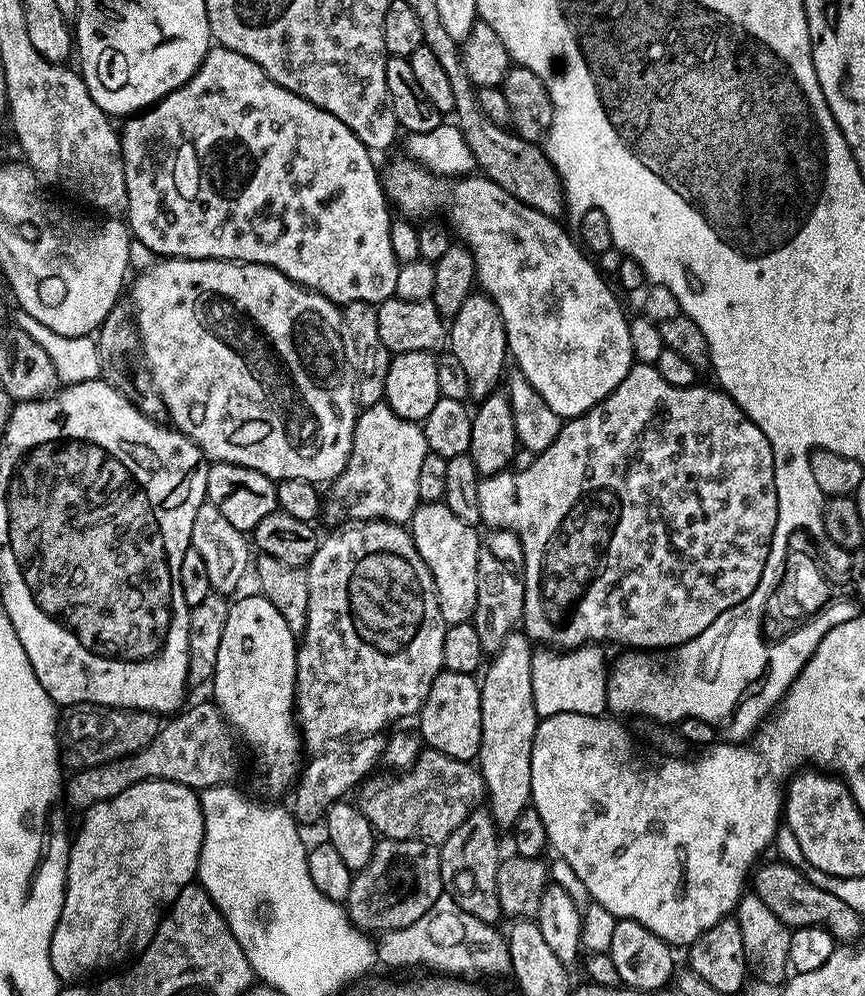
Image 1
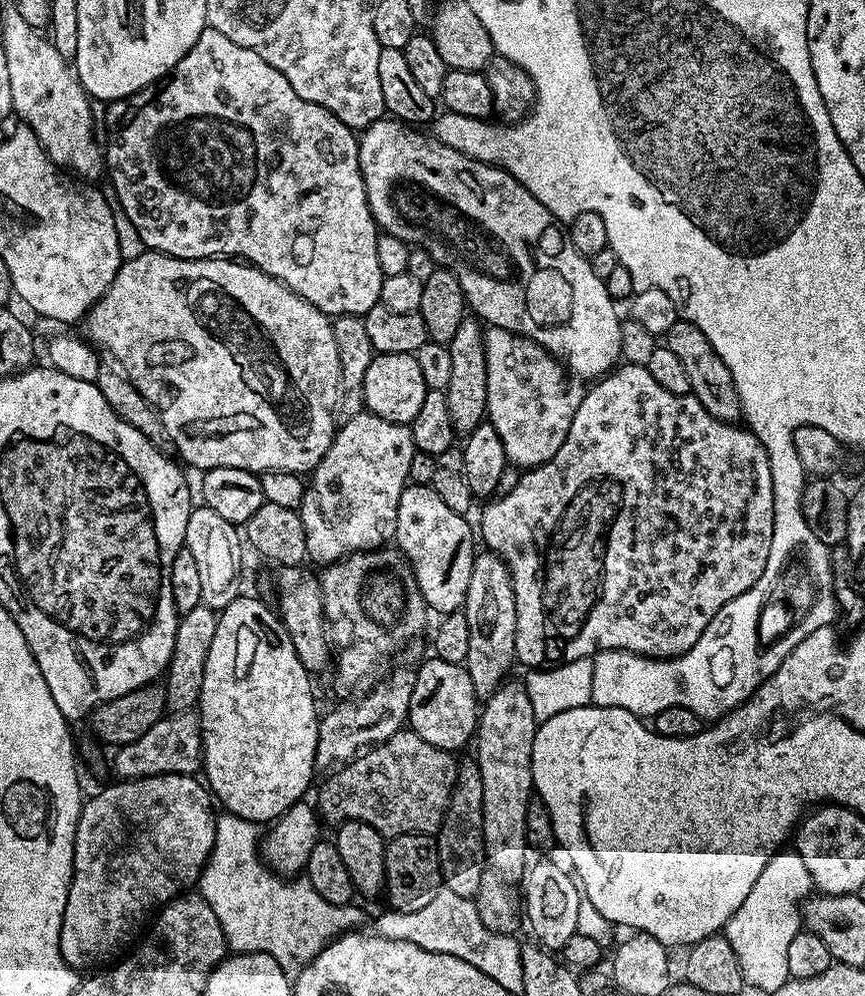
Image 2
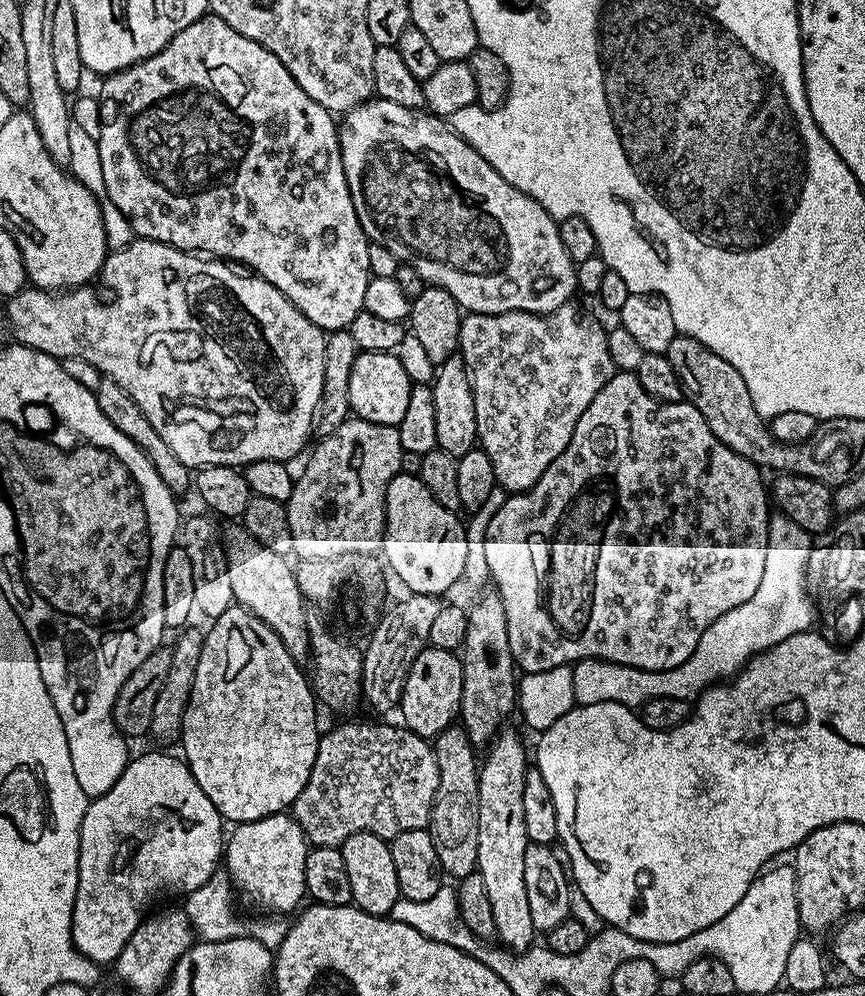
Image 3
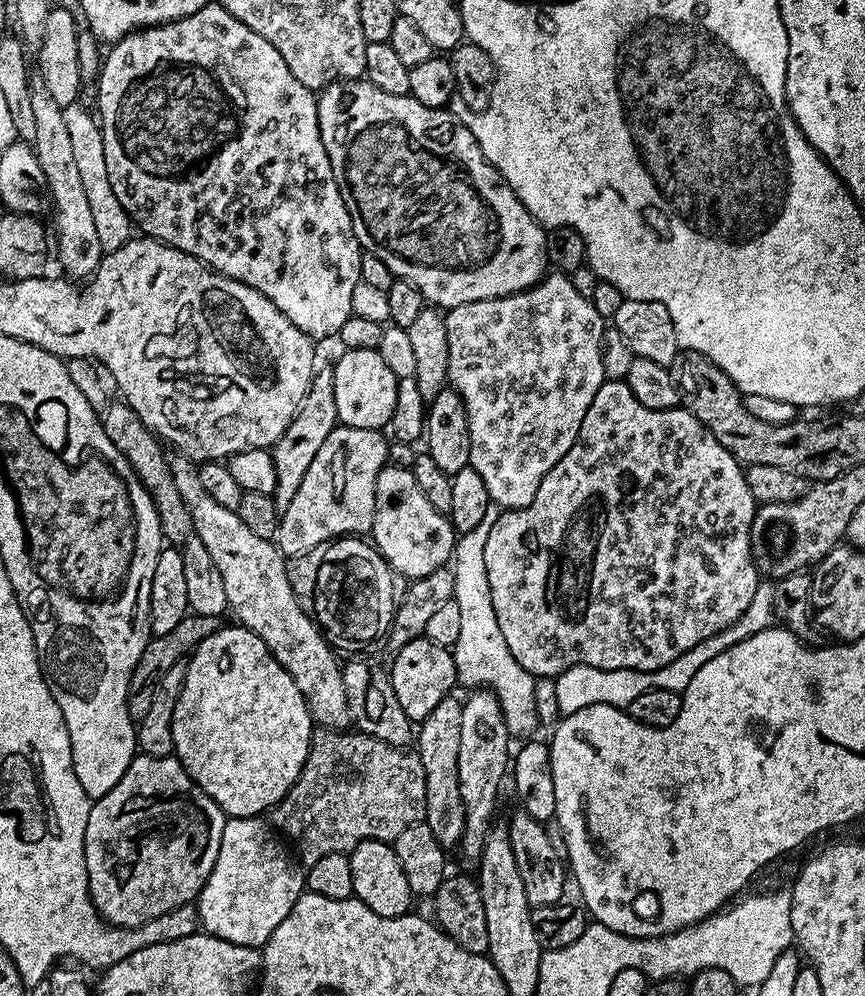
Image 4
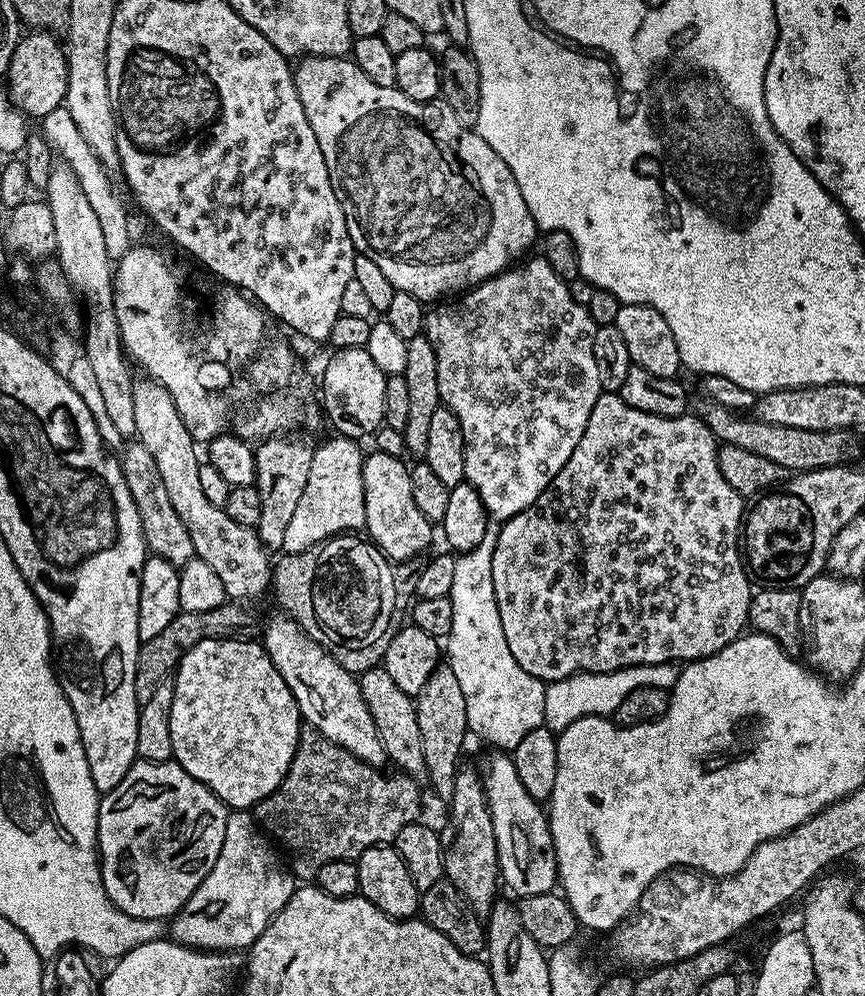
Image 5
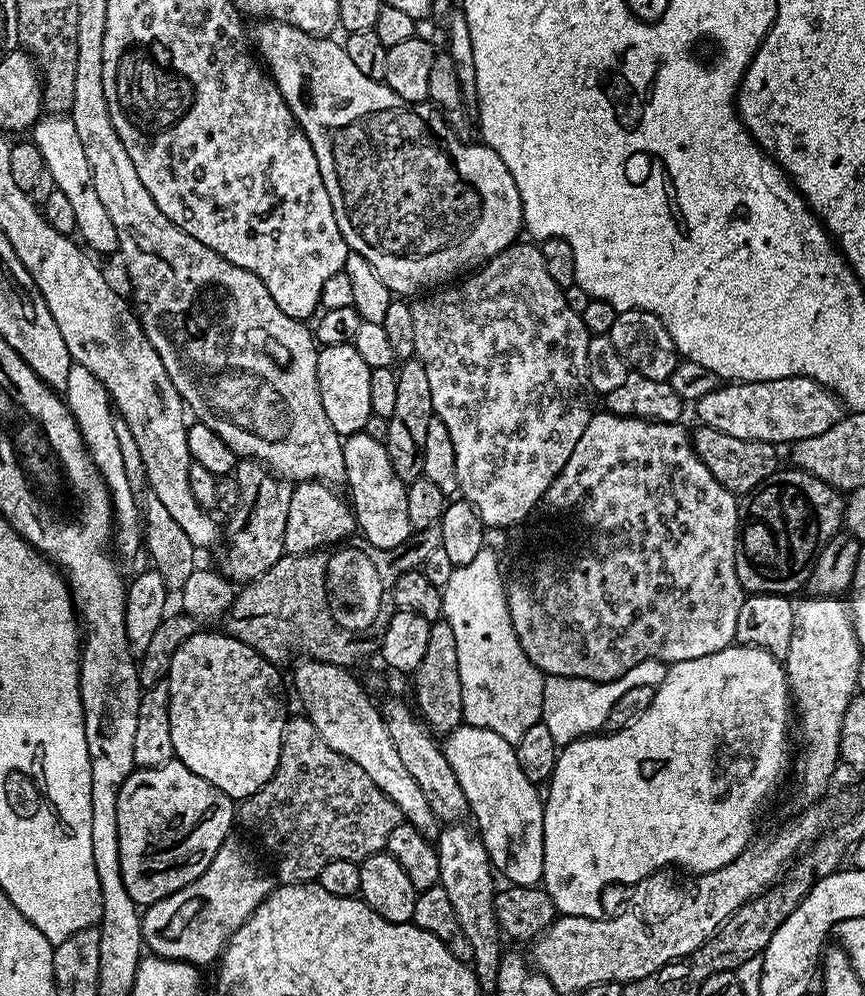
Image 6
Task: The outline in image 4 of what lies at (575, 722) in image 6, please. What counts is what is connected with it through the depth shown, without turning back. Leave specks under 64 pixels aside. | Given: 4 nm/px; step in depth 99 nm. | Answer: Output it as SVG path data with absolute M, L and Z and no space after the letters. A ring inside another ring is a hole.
M733 626L724 629L718 636L704 639L698 646L694 646L686 654L680 655L674 662L659 668L656 672L635 671L633 668L619 668L618 670L604 671L598 667L585 664L575 664L555 677L554 696L561 715L576 713L594 704L614 705L616 708L627 708L630 702L638 698L639 694L646 693L652 688L670 689L681 693L688 688L694 674L704 665L704 661L712 659L717 654L732 647L741 639L739 627Z

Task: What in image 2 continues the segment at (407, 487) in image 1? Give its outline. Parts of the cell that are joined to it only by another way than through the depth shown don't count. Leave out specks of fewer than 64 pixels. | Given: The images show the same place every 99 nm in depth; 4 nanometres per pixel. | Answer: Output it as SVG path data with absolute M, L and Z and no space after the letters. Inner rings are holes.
M360 410L357 416L339 425L332 444L320 459L320 465L310 473L312 481L307 481L298 509L306 534L307 559L313 560L313 565L327 566L343 560L345 556L351 556L353 552L379 549L395 537L398 506L409 483L410 462L416 452L416 443L412 441L409 425L391 424L370 411Z

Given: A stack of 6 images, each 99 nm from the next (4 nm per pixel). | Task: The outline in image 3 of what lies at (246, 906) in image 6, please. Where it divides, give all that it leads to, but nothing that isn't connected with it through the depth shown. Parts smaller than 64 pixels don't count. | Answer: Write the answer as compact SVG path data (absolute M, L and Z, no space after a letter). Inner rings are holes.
M283 812L252 823L239 824L234 830L229 833L225 843L224 868L235 891L264 908L276 911L273 913L292 911L307 895L305 864L310 845L302 828L289 813Z

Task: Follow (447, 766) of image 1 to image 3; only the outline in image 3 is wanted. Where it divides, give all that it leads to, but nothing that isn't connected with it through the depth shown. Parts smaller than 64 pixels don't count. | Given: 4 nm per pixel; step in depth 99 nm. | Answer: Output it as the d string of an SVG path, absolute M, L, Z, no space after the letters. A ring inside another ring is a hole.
M340 724L333 732L325 731L320 738L318 754L314 758L314 766L310 770L310 778L306 778L306 786L302 786L302 794L291 806L290 815L302 828L309 845L322 848L339 847L350 838L350 834L356 832L370 832L387 841L392 841L398 834L406 830L422 829L429 825L432 819L432 803L434 794L438 790L438 762L436 761L435 747L425 737L414 734L410 729L403 726L395 728L392 724Z

